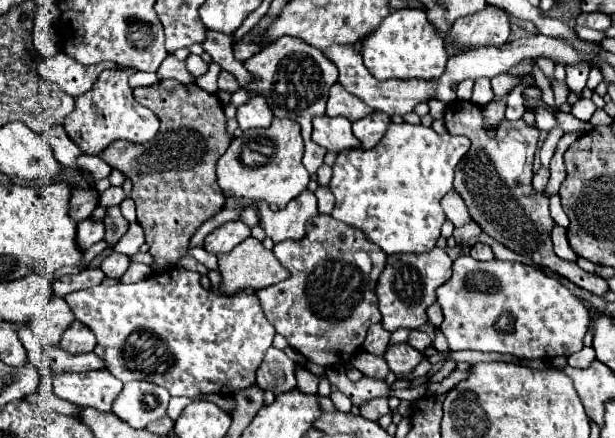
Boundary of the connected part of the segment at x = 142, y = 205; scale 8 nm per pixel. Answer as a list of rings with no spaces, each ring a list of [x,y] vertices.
[[[163,79],[151,87],[137,87],[133,95],[143,107],[157,107],[155,113],[161,121],[161,127],[159,127],[159,133],[155,135],[155,141],[147,141],[147,143],[115,141],[99,157],[111,167],[119,169],[125,177],[133,179],[131,197],[137,205],[137,221],[145,231],[149,253],[155,257],[155,269],[171,269],[189,249],[189,241],[193,233],[199,229],[199,225],[205,223],[215,213],[219,213],[225,205],[225,195],[223,191],[219,191],[219,185],[217,185],[215,167],[217,167],[217,159],[229,147],[231,135],[225,129],[227,119],[217,95],[203,91],[195,83],[183,85],[175,79]]]

